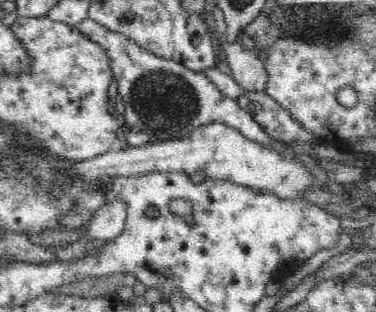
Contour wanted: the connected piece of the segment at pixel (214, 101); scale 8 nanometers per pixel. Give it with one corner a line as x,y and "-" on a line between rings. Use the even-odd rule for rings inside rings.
89,17
74,26
87,39
100,44
104,48
104,53
108,54
113,76
117,81
117,98
122,99
123,115
130,131
138,133
142,131
148,136
150,142
160,142
164,139
182,139
198,127
222,122
240,131
252,141
270,146
286,156
300,158
300,162
310,170
310,174
322,180
327,187
330,181
326,178
326,172
316,166
315,160
308,154
295,154
287,148
288,142
272,139
253,118
250,108
242,109
236,100
223,95
204,72
192,71
172,59
164,59
150,53
132,39
109,31
107,27
101,26

